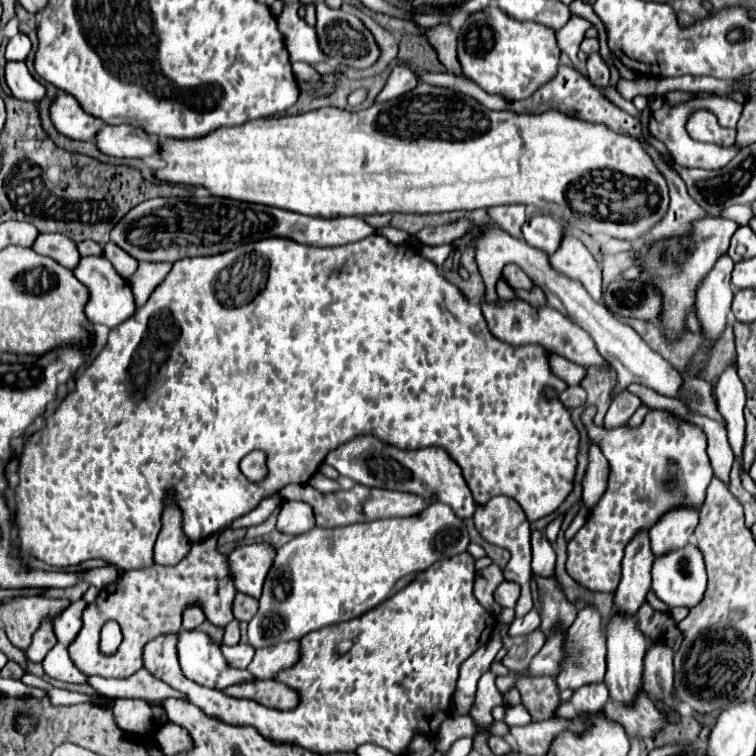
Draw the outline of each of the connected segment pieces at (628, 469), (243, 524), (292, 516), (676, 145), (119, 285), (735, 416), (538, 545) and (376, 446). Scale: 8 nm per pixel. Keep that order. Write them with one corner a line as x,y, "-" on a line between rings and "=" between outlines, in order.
594,406
586,407
581,421
587,429
590,440
601,448
603,456
609,460
609,484
603,498
599,500
599,504
593,508
591,516
583,524
583,528
569,540
567,574
587,590
615,592
621,580
621,560
623,560
625,546
633,540
637,532
649,530
655,522
659,522
663,514
667,514
677,506
699,510
701,502
705,500
705,490
713,478
713,468
707,456
705,432
691,422
679,420
665,410
649,410
645,420
637,428
629,428
627,424
623,424
607,430
594,425
595,411
=
273,496
271,500
263,500
257,508
253,508
253,512
245,514
241,520
235,520
229,528
231,530
237,530
237,528
251,528
251,526
257,526
261,522
265,522
269,518
269,514
281,504
281,498
=
285,500
281,504
281,512
279,512
279,520
277,520
279,532
297,536
297,534
305,534
313,526
315,526
315,516
313,516
313,510
309,508
309,504
291,502
291,500
=
705,96
705,98
695,98
691,102
685,102
685,104
679,104
679,106
661,106
659,110
651,110
651,116
649,116
649,134
657,140
661,140
669,154
673,156
675,163
687,167
687,168
702,168
706,170
717,170
717,168
723,168
725,164
729,164
729,160
737,154
737,148
735,146
729,146
729,148
721,148
717,144
703,144
703,142
695,142
691,136
687,136
687,130
685,130
685,122
687,122
687,116
693,112
693,110
699,110
699,108
711,108
711,98
715,96
=
103,256
81,258
79,264
73,268
73,276
89,290
89,300
85,304
85,316
89,322
115,328
121,322
125,322
129,316
133,316
133,312
137,310
129,284
125,282
125,278
121,278
115,272
115,268
=
731,362
723,374
719,376
719,382
715,386
717,394
717,406
723,414
729,444
733,448
733,454
737,460
741,460
741,448
745,442
745,418
743,418
743,406
745,406
745,388
741,378
737,376
737,364
=
537,530
531,534
531,546
533,546
533,574
541,578
551,578
555,574
555,552
553,546
545,540
545,536
=
361,434
357,440
349,440
335,450
331,450
325,458
325,464
333,466
341,476
351,478
357,484
369,488
387,488
387,490
401,490
413,492
417,496
437,496
441,502
449,506
463,506
463,510
455,510
459,518
471,518
477,504
465,484
461,468
451,460
451,456
439,448
419,448
419,450
401,450
391,444
383,444
379,438
371,434

